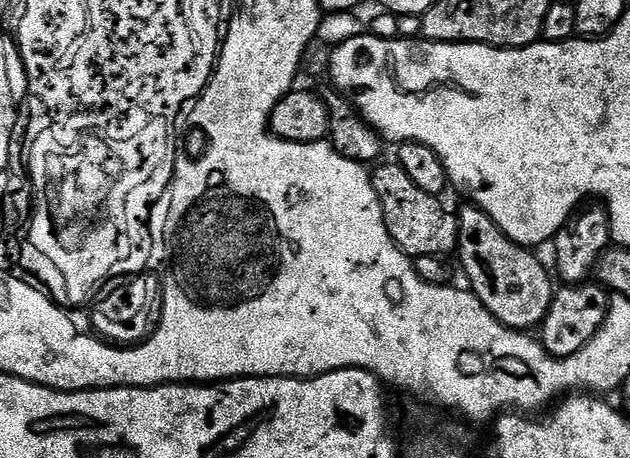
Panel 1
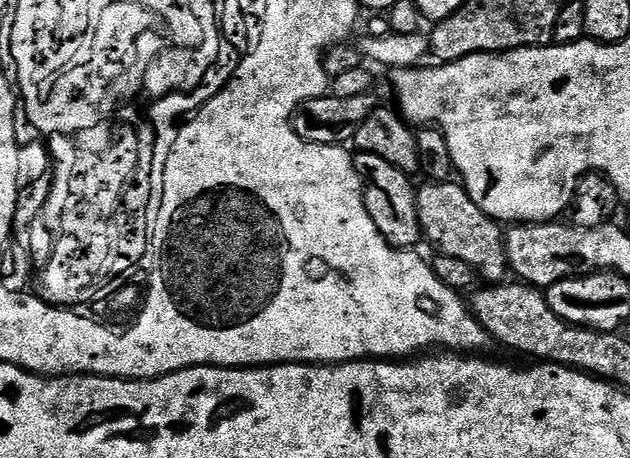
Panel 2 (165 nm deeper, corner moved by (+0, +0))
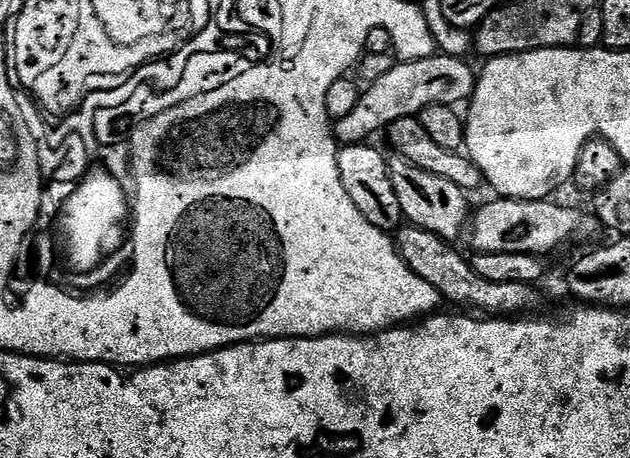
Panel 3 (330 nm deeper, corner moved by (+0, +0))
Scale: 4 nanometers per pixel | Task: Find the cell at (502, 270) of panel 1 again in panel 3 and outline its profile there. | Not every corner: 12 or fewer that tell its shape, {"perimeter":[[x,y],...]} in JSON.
{"perimeter":[[404,156],[387,157],[411,227],[456,242],[469,193]]}

